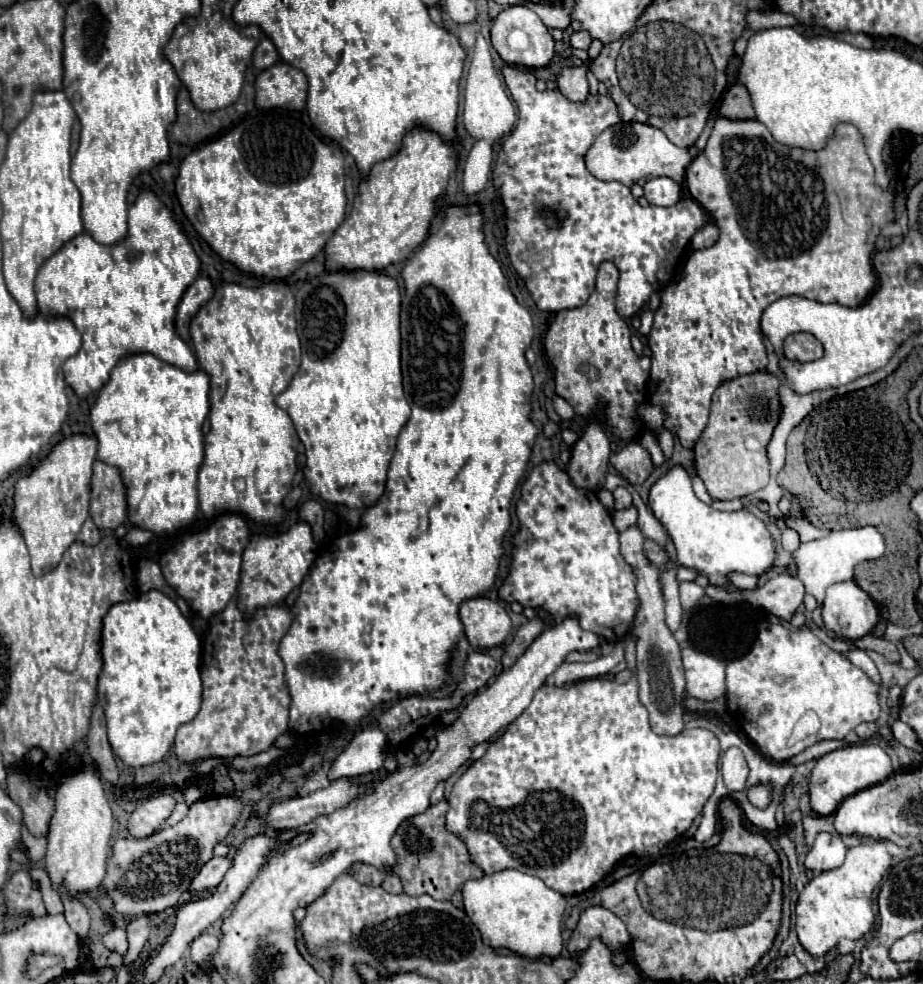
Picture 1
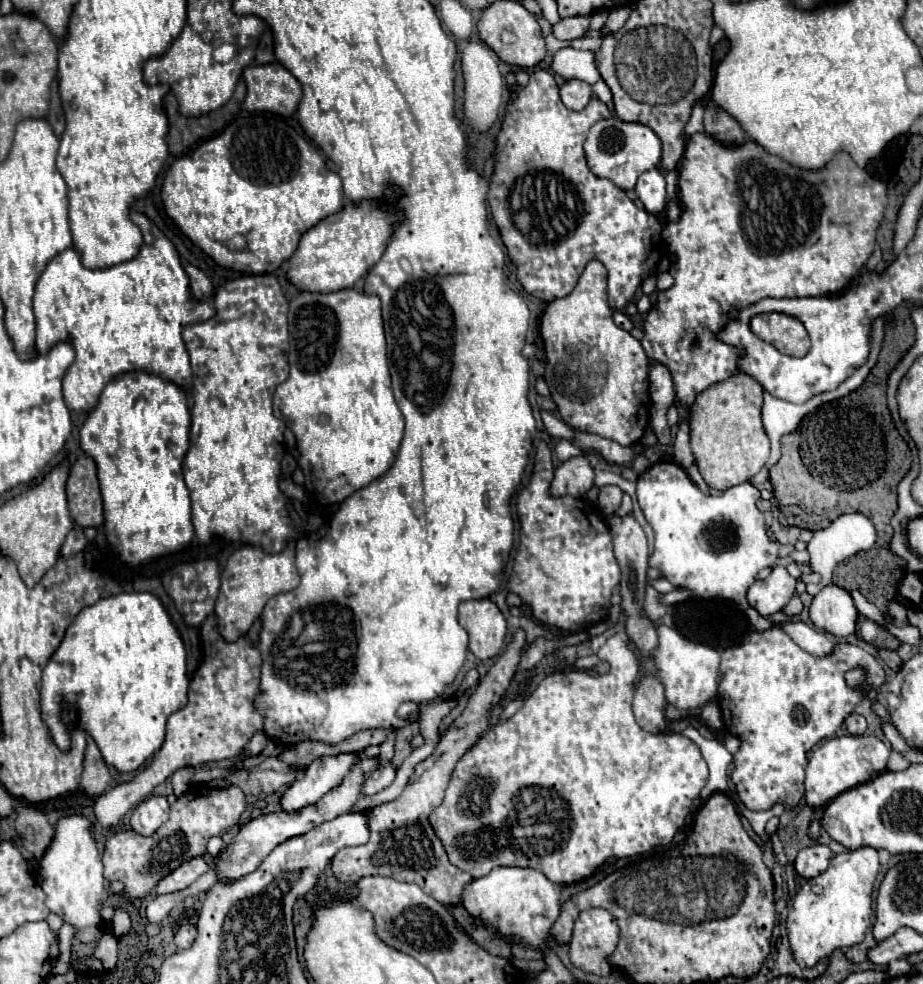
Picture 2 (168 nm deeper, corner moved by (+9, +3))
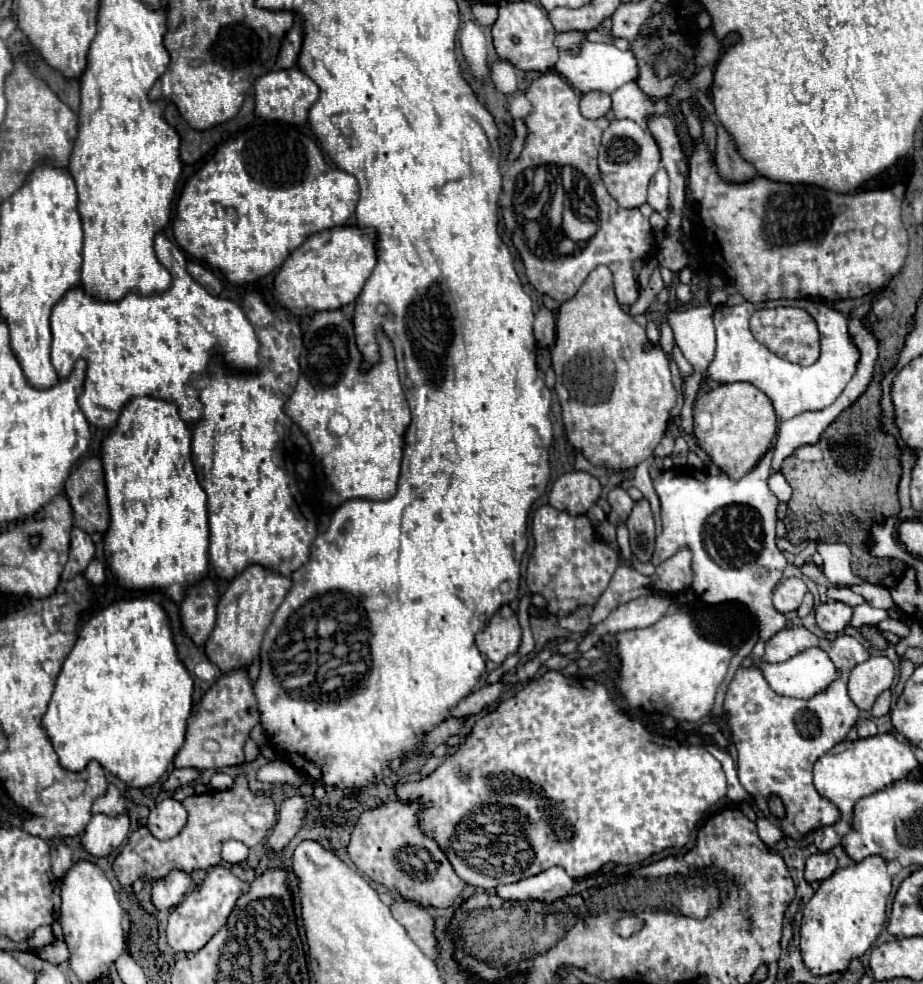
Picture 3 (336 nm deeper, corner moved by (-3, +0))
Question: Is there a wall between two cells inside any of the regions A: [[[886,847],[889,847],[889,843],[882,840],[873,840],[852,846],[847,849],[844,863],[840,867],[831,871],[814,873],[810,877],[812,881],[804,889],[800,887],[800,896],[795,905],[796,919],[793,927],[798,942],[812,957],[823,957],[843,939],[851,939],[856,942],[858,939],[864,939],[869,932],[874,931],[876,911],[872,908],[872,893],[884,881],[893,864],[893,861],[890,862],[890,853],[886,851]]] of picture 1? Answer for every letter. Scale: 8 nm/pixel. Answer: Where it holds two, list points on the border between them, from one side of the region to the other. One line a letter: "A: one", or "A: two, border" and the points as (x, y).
A: one

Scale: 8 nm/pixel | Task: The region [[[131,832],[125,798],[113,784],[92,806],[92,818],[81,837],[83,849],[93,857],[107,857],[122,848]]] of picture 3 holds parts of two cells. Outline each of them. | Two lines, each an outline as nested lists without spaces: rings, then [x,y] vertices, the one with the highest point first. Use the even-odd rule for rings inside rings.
[[[108,784],[105,795],[98,797],[92,806],[92,814],[107,815],[112,818],[126,812],[125,798],[113,784]]]
[[[128,811],[115,817],[92,814],[92,818],[81,837],[83,849],[93,857],[107,857],[122,848],[131,832]]]

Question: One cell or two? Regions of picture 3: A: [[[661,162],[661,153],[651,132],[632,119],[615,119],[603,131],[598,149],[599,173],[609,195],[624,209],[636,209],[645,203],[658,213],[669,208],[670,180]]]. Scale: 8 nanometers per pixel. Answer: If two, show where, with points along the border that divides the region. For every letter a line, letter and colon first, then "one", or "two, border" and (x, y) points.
A: two, border (661, 165), (649, 179), (646, 202)

